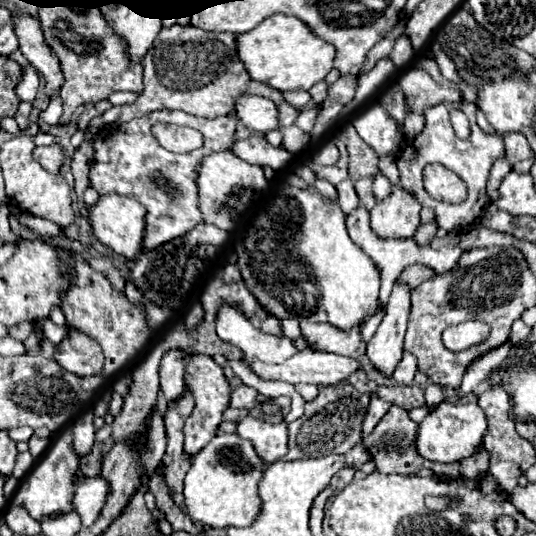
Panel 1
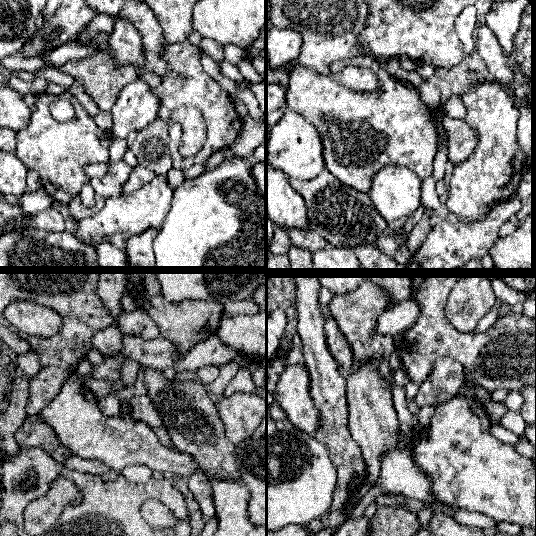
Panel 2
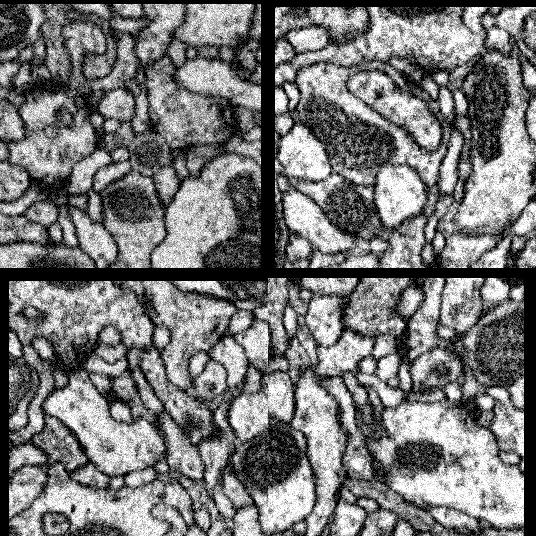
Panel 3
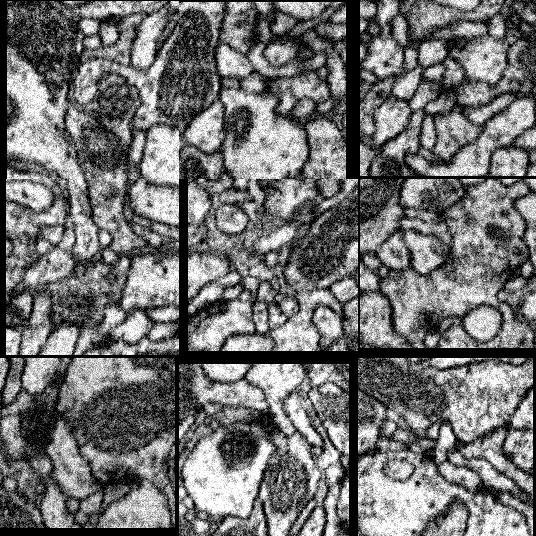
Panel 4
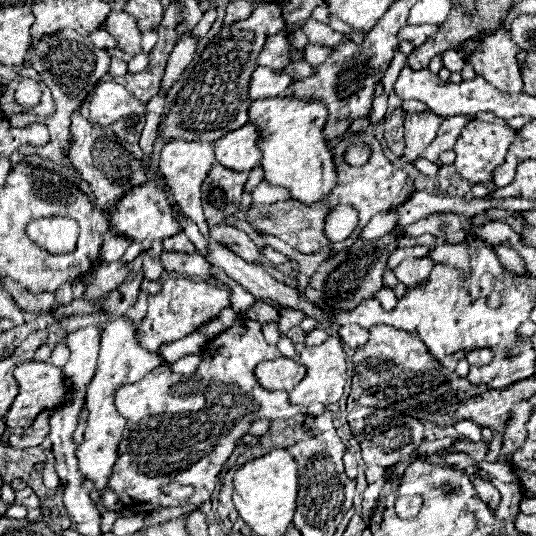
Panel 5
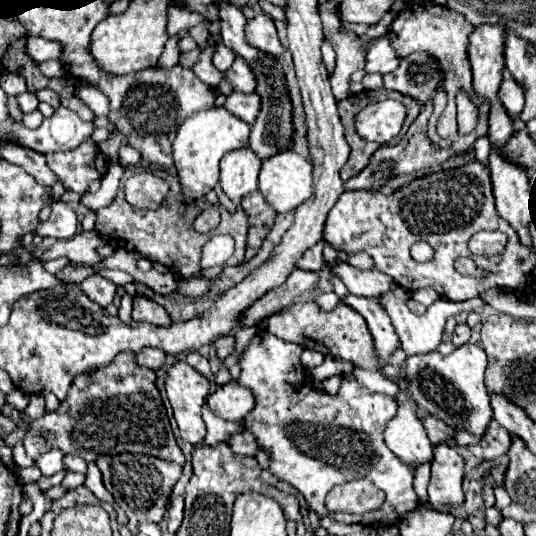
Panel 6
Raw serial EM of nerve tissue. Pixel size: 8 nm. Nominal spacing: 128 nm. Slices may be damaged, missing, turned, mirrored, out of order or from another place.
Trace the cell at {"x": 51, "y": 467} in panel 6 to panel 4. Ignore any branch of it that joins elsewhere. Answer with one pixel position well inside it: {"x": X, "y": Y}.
{"x": 447, "y": 441}

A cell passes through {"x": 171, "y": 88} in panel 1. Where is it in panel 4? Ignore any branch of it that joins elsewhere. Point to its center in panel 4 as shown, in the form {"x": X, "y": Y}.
{"x": 238, "y": 30}

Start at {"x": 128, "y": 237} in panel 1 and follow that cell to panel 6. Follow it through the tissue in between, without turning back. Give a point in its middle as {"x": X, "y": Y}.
{"x": 285, "y": 179}

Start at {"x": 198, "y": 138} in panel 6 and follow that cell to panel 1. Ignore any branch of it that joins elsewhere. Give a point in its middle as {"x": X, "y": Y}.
{"x": 298, "y": 260}

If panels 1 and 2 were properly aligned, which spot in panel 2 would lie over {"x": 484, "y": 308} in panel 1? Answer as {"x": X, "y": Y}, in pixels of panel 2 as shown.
{"x": 26, "y": 295}

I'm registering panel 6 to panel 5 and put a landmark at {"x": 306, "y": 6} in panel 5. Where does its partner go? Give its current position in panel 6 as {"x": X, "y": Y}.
{"x": 203, "y": 35}

